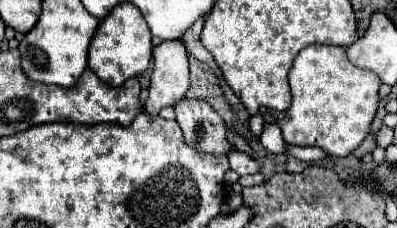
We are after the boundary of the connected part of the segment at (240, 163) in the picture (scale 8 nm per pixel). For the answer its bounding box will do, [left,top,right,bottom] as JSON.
[228,150,260,176]

